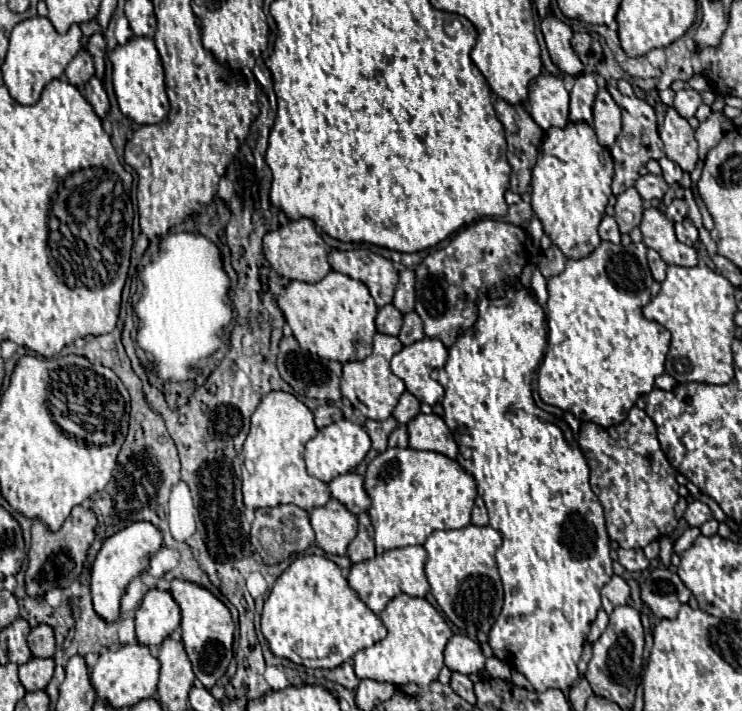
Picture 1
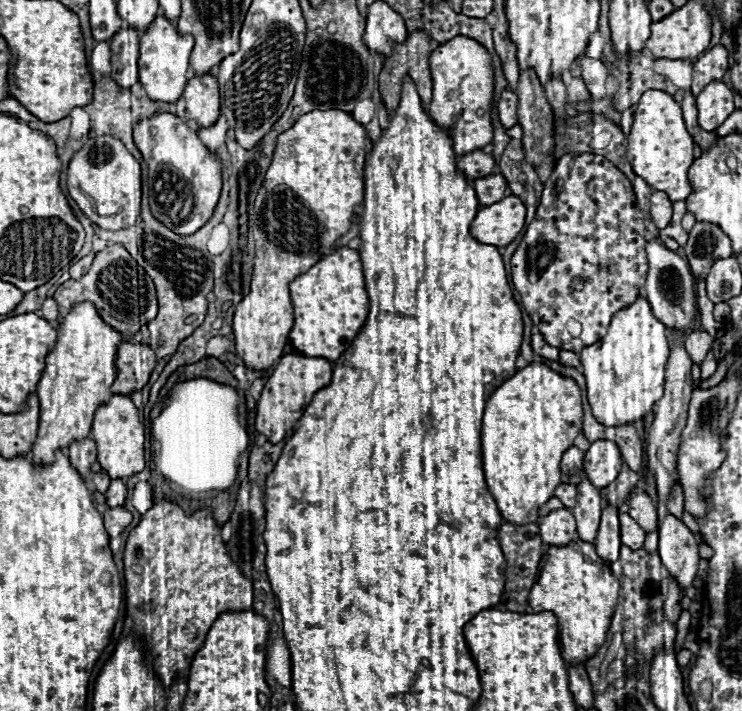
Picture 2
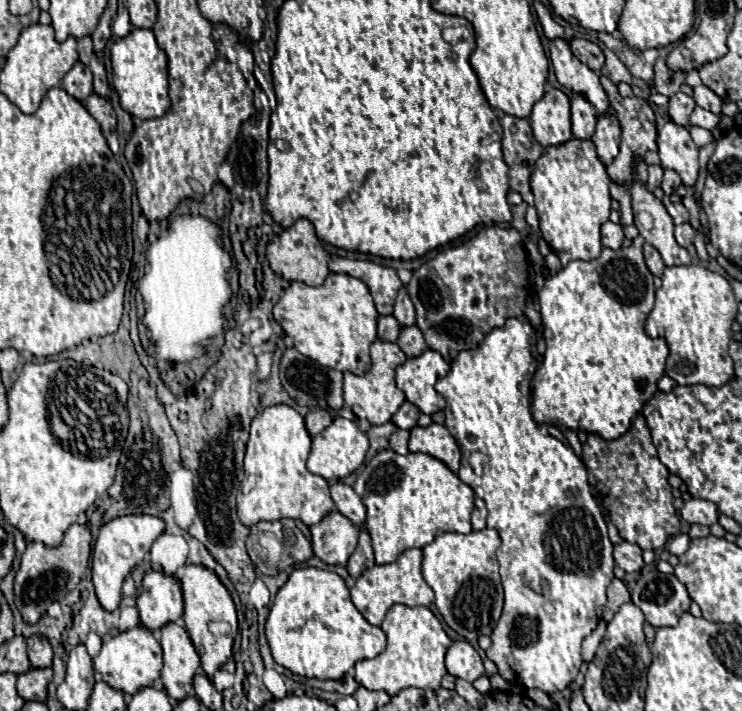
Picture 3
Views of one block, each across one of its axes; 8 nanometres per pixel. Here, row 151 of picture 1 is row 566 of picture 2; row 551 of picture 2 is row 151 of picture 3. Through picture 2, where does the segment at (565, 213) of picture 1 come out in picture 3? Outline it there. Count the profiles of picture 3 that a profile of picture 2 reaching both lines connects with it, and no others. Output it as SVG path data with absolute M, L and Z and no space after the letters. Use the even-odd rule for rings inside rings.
M576 140L562 146L550 146L538 158L538 164L532 172L532 194L534 204L540 218L540 234L548 242L548 246L558 254L562 266L570 260L594 260L602 252L600 244L600 226L610 218L610 192L608 192L608 174L604 164L600 162L596 148L590 140Z

